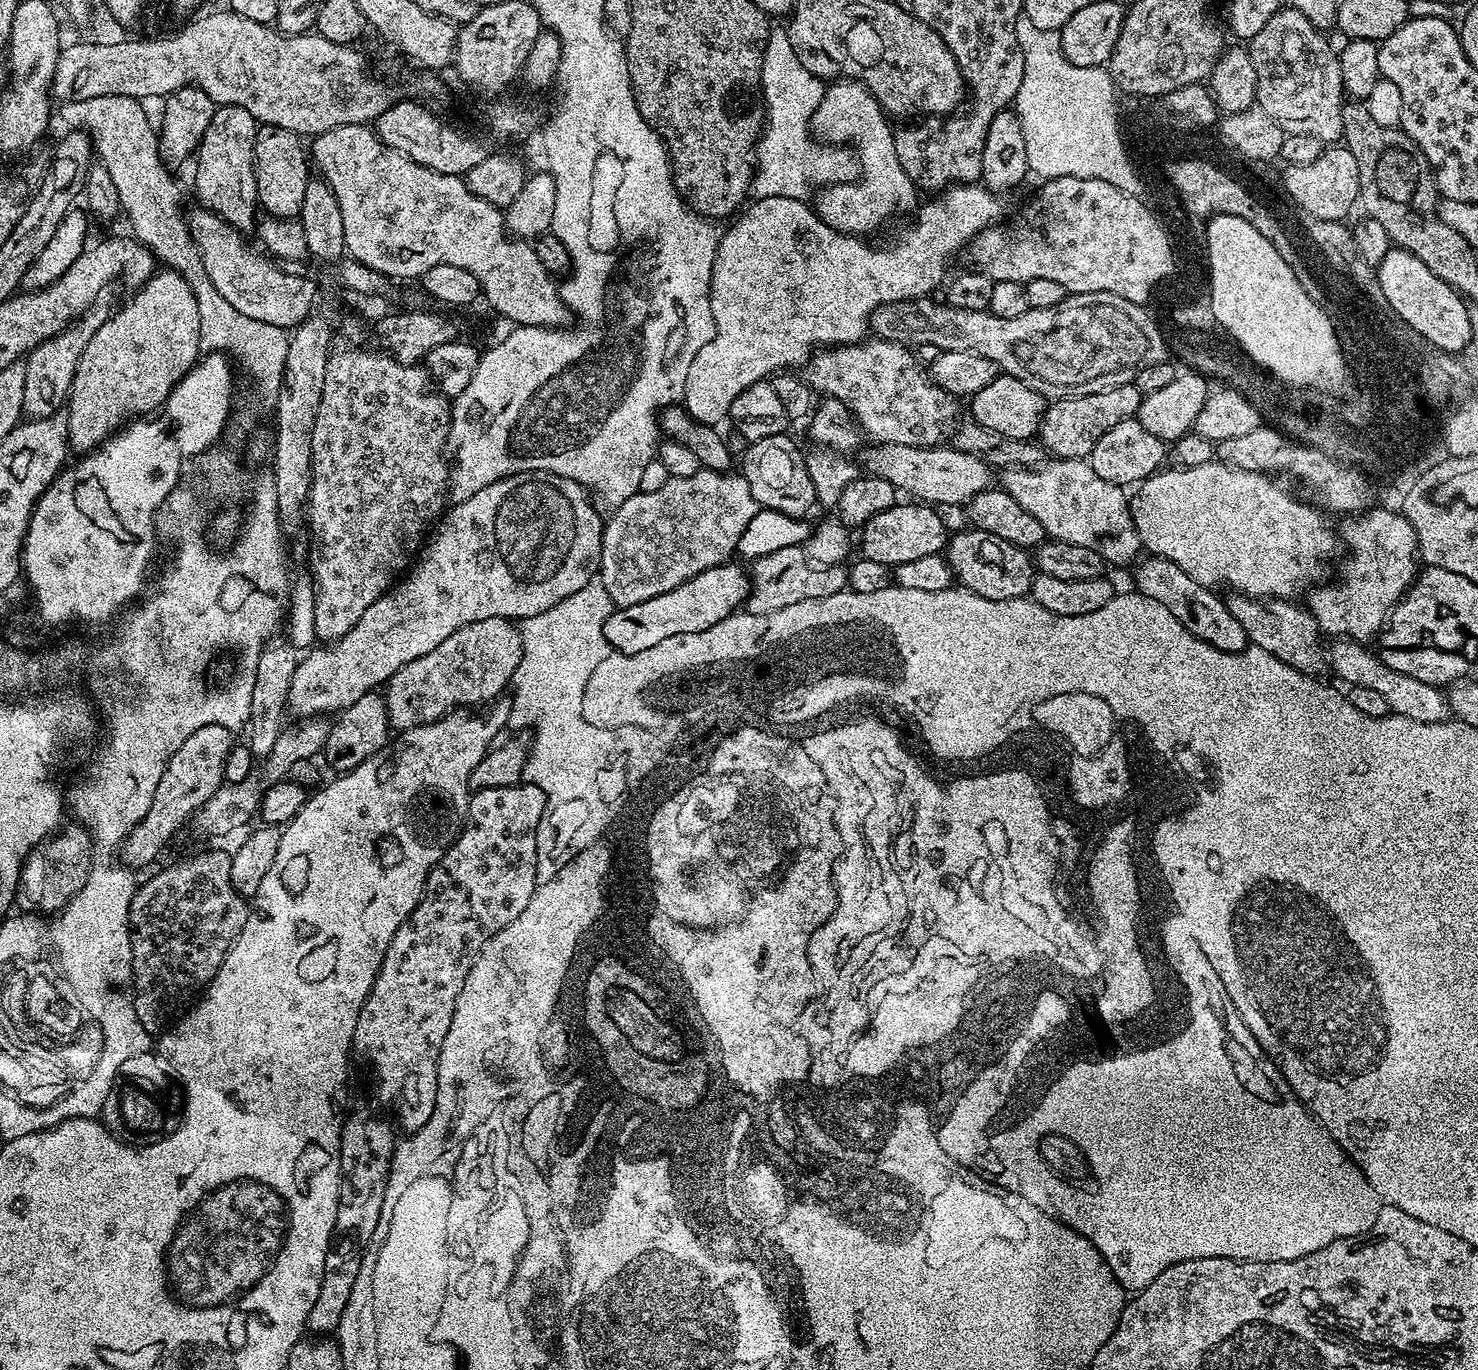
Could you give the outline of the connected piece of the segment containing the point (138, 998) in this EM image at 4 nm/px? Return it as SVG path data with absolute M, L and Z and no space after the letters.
M227 851L200 852L154 873L145 884L143 881L137 887L128 915L128 927L132 929L130 999L134 1012L138 1014L138 1022L142 1022L149 1034L163 1033L177 1013L203 993L214 974L218 974L218 966L222 966L242 926L246 926L250 904L234 890L234 882L230 878L231 865L232 857Z

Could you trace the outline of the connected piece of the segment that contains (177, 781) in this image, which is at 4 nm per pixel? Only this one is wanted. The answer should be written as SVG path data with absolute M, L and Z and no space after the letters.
M202 726L178 746L159 779L146 817L124 840L122 856L124 852L123 863L127 867L139 870L154 863L172 834L220 789L225 781L225 760L234 747L232 736L233 731L224 726Z

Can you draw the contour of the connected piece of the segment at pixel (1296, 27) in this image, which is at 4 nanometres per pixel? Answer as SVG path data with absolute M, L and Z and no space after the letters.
M1285 6L1254 34L1250 41L1257 74L1258 108L1281 125L1288 134L1310 134L1325 142L1336 142L1344 135L1342 110L1346 103L1339 58L1328 45L1327 35L1313 26L1306 15Z

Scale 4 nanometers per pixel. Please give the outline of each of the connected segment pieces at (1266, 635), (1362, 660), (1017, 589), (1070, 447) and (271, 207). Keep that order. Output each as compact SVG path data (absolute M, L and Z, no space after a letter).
M1232 594L1226 600L1230 614L1242 622L1242 630L1246 630L1249 645L1274 654L1282 662L1294 666L1296 672L1305 672L1309 678L1316 678L1323 668L1326 668L1326 648L1320 645L1322 633L1318 622L1312 617L1307 607L1300 608L1291 599L1273 599L1267 608L1267 603L1257 602L1253 597Z
M1336 638L1331 644L1330 668L1346 683L1381 696L1392 707L1389 709L1395 715L1414 718L1416 722L1442 722L1449 719L1448 697L1437 685L1418 682L1418 678L1410 678L1410 674L1398 674L1398 670L1390 670L1390 666L1383 664L1375 651L1368 649L1371 647L1365 646L1359 640Z
M973 526L962 532L951 533L946 545L946 559L959 587L991 600L1018 600L1027 597L1032 591L1032 582L1038 575L1033 557L1025 549Z
M1135 383L1114 386L1098 394L1066 396L1063 400L1051 401L1045 407L1038 433L1039 443L1045 453L1061 460L1083 460L1091 457L1098 438L1118 426L1118 422L1133 419L1140 409L1142 393Z
M259 125L254 142L254 182L259 207L269 217L290 220L299 217L310 179L310 156L305 141L282 126Z

